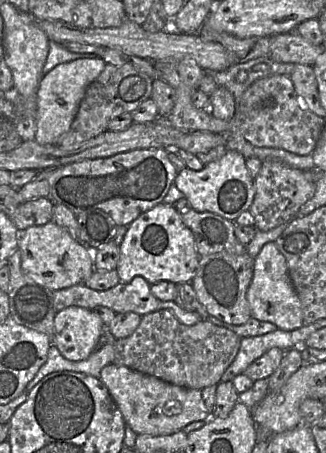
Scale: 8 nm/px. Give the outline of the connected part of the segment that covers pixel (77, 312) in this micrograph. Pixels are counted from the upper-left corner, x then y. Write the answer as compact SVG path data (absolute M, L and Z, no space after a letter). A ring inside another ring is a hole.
M67 307L57 312L54 318L51 345L67 360L85 360L94 352L104 326L93 310Z

